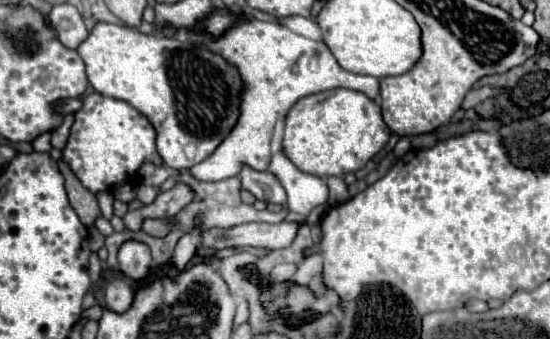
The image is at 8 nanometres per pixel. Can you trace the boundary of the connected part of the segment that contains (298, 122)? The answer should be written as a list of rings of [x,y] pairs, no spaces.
[[[328,89],[316,95],[308,95],[300,99],[286,115],[286,129],[284,129],[284,153],[300,171],[312,171],[312,175],[326,177],[344,177],[346,173],[354,173],[362,169],[390,139],[390,127],[382,119],[380,105],[366,97],[360,91],[352,89]]]

